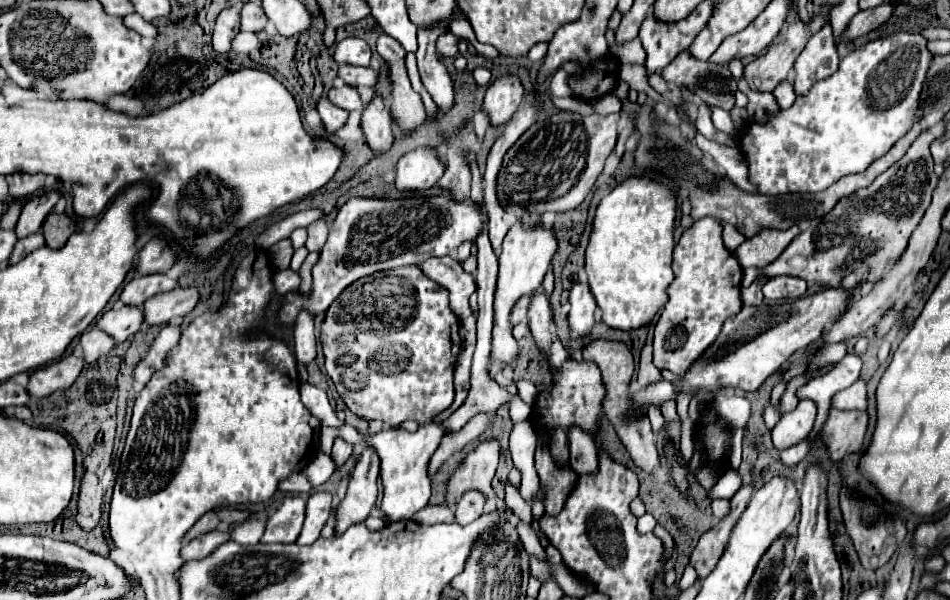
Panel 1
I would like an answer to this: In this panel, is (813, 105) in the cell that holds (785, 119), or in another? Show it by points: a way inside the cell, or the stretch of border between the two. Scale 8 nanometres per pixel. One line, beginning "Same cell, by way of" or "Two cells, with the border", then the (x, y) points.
Same cell, by way of (800, 118)

